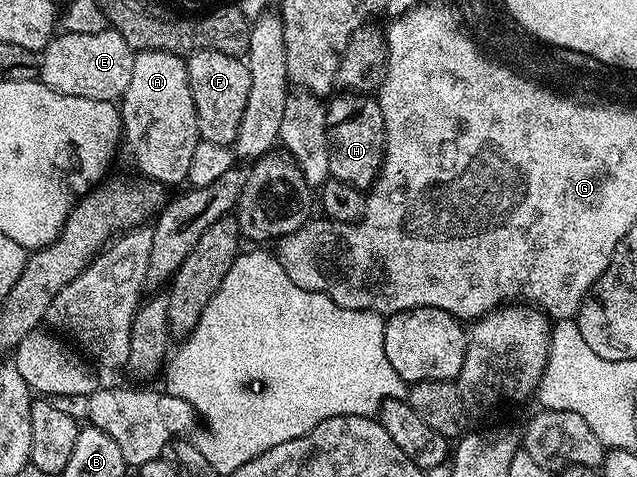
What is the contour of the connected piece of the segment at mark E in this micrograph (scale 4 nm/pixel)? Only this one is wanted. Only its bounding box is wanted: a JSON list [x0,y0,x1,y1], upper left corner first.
[39,29,134,103]

